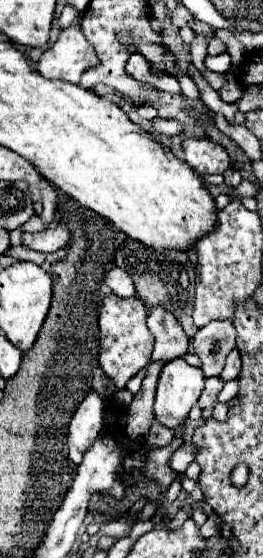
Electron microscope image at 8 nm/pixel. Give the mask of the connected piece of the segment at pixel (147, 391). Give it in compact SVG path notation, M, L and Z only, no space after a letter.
M152 362L148 366L148 374L146 374L146 378L142 382L142 388L140 388L138 394L134 394L134 400L126 410L124 430L126 430L126 436L132 438L132 440L148 436L150 424L154 420L152 406L154 406L156 380L158 380L158 374L160 374L162 366L164 366L164 362Z

